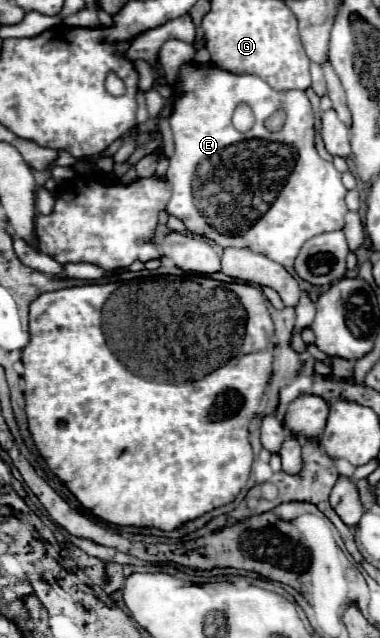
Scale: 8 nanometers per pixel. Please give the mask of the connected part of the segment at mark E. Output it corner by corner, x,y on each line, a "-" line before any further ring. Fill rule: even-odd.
185,63
179,69
179,79
175,83
175,101
173,101
173,111
171,111
169,123
171,123
171,131
173,131
175,153
169,159
169,171
167,171
167,179
171,183
171,191
173,191
171,199
167,203
167,213
179,217
187,225
187,229
191,233
207,235
207,237
215,239
221,247
247,247
247,249
253,249
257,253
265,253
269,259
273,259
273,261
285,265
289,271
293,271
293,263
295,263
295,259
297,259
297,255
299,255
299,251
301,251
301,247
303,247
303,243
307,239
315,237
317,233
343,229
343,225
345,225
345,213
347,213
347,205
345,205
347,189
341,183
341,173
335,169
335,165
331,161
321,159
319,153
317,153
317,149
315,149
315,117
313,117
313,109
311,109
311,103
309,103
309,97
305,95
305,91
299,91
299,89
293,89
293,91
275,91
273,87
269,87
257,75
249,75
249,73
237,75
237,73
225,71
225,69
219,69
217,65
-
239,103
247,103
253,109
253,113
255,113
255,125
247,133
239,133
233,127
233,123
231,123
231,115
233,115
233,111
235,111
235,107
-
279,109
285,111
287,119
285,119
285,125
283,125
281,131
271,133
271,131
265,129
265,119
271,117

